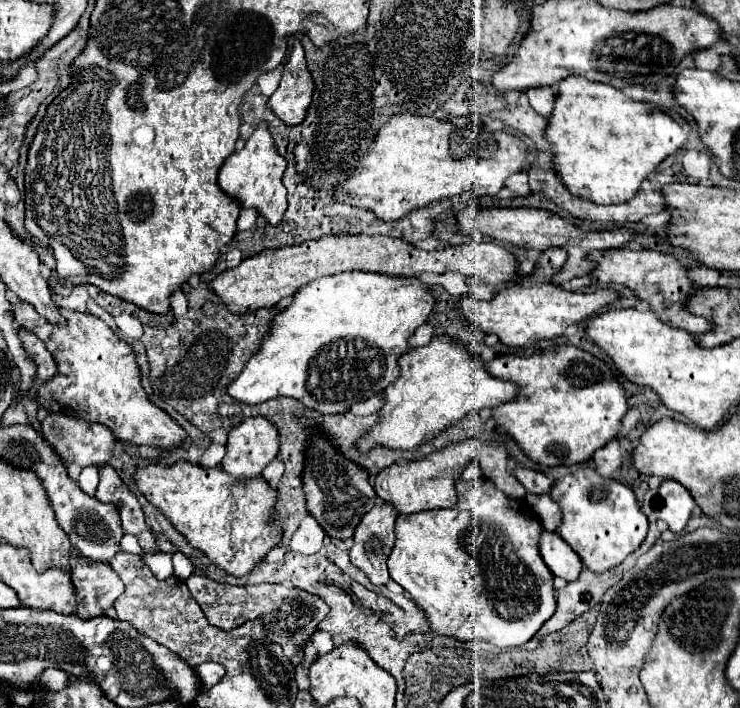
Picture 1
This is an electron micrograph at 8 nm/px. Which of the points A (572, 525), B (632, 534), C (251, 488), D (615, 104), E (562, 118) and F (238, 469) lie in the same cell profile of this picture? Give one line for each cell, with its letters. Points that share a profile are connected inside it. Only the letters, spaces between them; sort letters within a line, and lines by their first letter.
A B
C
D E
F

